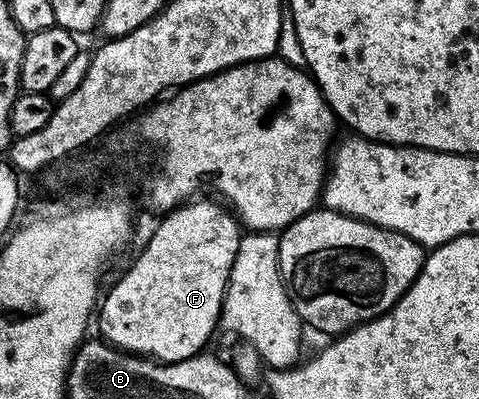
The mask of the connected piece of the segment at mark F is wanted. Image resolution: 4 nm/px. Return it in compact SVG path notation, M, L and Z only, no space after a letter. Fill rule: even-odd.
M209 196L182 202L168 211L141 255L106 294L104 291L95 322L101 325L100 337L109 345L152 356L160 363L178 362L202 353L209 337L218 333L231 264L239 252L243 230L220 201L205 197Z

